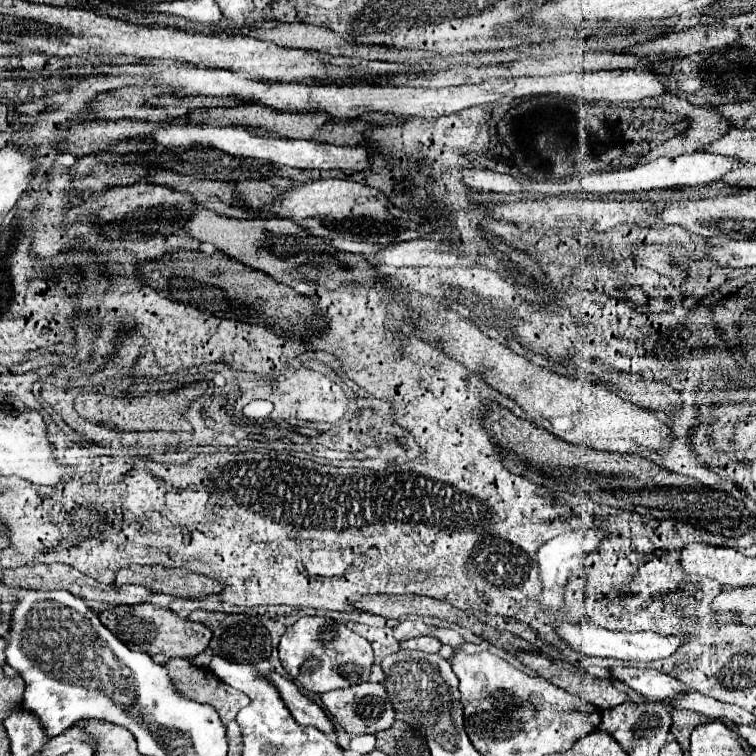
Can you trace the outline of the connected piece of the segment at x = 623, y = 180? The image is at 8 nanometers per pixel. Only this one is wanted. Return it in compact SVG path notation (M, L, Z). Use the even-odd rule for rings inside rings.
M687 153L675 159L659 157L645 165L627 167L619 171L603 171L603 195L609 193L635 193L635 191L653 191L653 189L673 189L685 185L705 185L715 181L717 177L729 173L737 165L737 159L723 155L707 155L707 153Z

